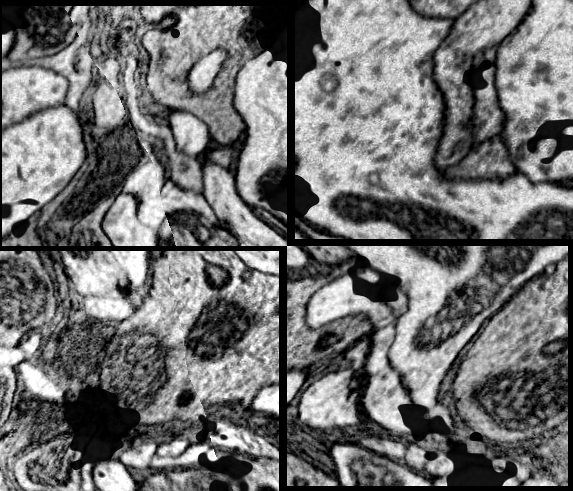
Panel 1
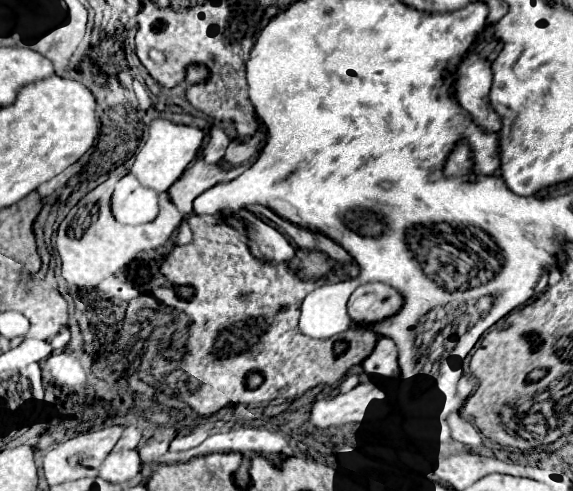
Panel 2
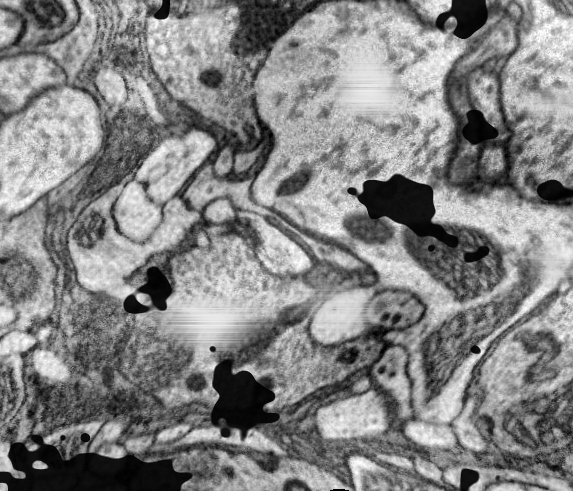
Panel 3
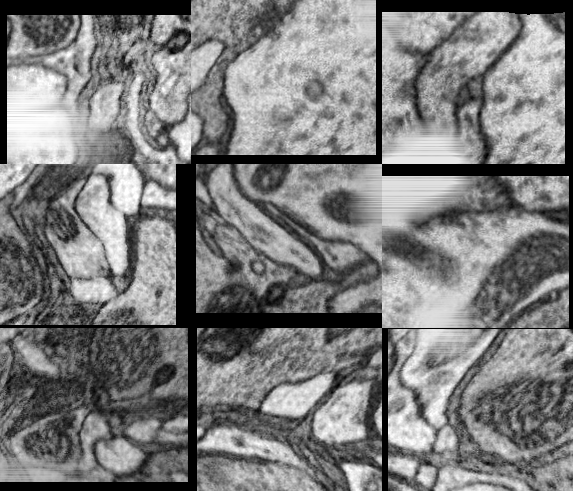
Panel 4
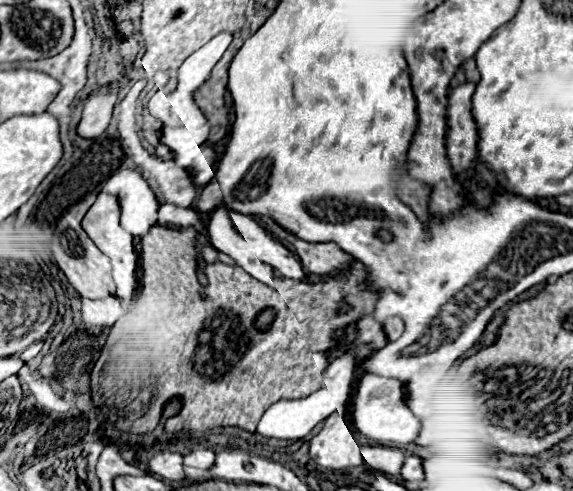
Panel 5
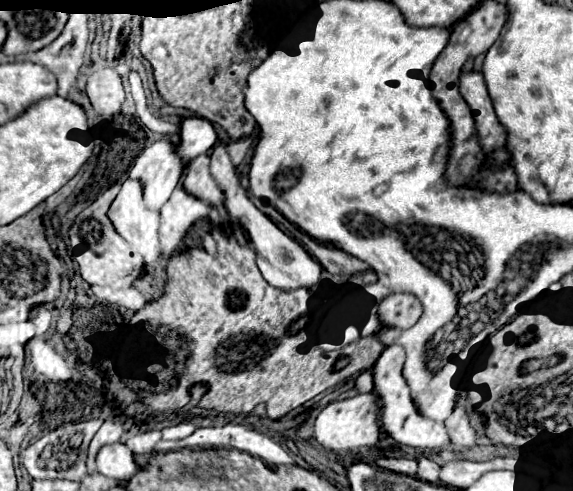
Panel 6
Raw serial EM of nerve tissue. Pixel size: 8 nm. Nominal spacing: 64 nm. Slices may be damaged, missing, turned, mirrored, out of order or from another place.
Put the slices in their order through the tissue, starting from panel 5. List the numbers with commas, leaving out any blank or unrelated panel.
5, 4, 1, 6, 3, 2

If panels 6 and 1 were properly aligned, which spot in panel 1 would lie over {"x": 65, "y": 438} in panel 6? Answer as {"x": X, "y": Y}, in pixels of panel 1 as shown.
{"x": 58, "y": 452}

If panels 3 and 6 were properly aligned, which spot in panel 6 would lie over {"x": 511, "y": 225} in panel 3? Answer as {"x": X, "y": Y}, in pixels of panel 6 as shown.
{"x": 516, "y": 229}

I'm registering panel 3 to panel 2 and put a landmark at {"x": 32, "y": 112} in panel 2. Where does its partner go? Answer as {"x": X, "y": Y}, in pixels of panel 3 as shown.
{"x": 46, "y": 119}

